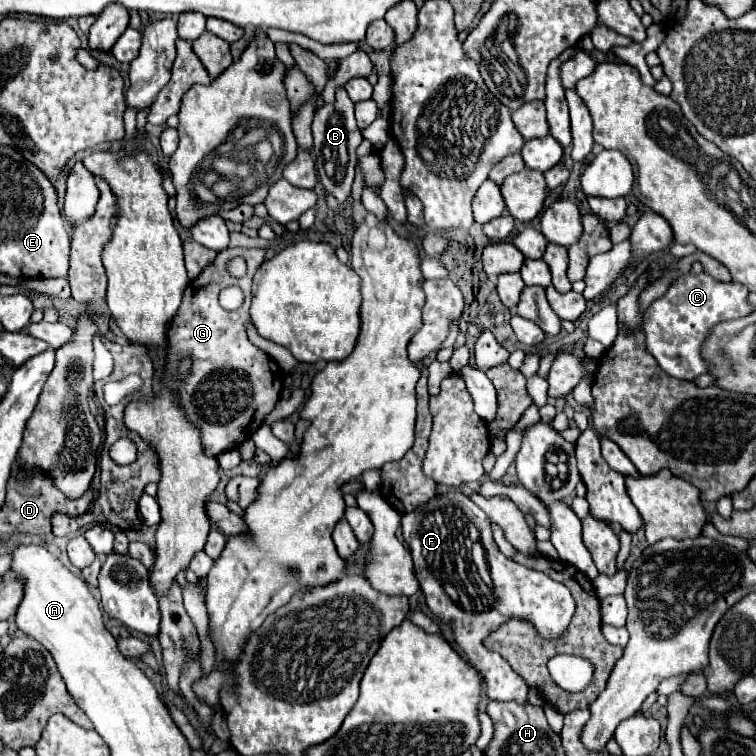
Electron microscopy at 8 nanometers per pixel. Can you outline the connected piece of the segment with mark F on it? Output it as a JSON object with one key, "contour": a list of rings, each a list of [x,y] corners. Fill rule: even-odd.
{"contour":[[[448,491],[446,495],[436,495],[426,505],[420,505],[412,513],[406,513],[402,517],[402,531],[404,541],[410,547],[414,571],[420,581],[420,589],[426,597],[428,609],[442,623],[448,623],[452,627],[458,647],[464,651],[468,661],[474,663],[476,669],[484,675],[488,697],[496,701],[526,701],[524,679],[512,671],[512,667],[502,655],[490,653],[482,645],[482,641],[484,637],[488,637],[488,633],[498,629],[510,617],[528,619],[546,639],[560,637],[566,631],[574,613],[574,599],[568,587],[550,579],[546,573],[528,569],[504,557],[492,539],[488,515],[462,491]],[[466,523],[474,523],[478,527],[480,543],[486,549],[486,563],[492,575],[492,595],[488,599],[478,593],[478,587],[470,573],[464,537],[460,535],[460,527],[462,531],[466,531]]]}

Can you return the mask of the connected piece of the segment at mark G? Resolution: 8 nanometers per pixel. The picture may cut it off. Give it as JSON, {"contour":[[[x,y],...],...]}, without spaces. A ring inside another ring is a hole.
{"contour":[[[224,249],[216,255],[216,259],[204,267],[204,271],[192,279],[184,291],[184,299],[178,311],[178,317],[174,317],[174,327],[170,327],[170,345],[174,345],[174,351],[178,353],[190,353],[194,357],[194,373],[190,373],[190,381],[186,381],[186,389],[182,389],[182,405],[186,405],[186,413],[190,413],[192,421],[198,421],[202,429],[202,445],[206,445],[206,453],[212,457],[234,449],[248,441],[252,433],[264,423],[264,417],[274,409],[276,401],[280,399],[282,393],[282,381],[284,381],[284,371],[278,367],[278,363],[266,355],[262,349],[258,349],[246,333],[246,323],[250,321],[250,287],[252,287],[252,277],[260,263],[266,259],[266,249]],[[242,255],[248,263],[248,273],[242,279],[234,279],[226,273],[224,265],[230,257]],[[238,285],[244,291],[244,303],[236,311],[226,311],[218,303],[218,293],[224,287]]]}

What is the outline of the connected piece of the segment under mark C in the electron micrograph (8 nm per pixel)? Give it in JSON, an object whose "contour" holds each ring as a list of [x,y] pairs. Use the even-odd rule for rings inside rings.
{"contour":[[[688,273],[676,279],[668,287],[668,291],[646,309],[642,317],[642,329],[646,333],[646,351],[656,357],[658,365],[670,377],[696,379],[708,373],[708,361],[702,359],[702,343],[706,341],[714,325],[746,317],[754,311],[754,307],[748,303],[748,293],[750,291],[738,281],[722,283],[706,273]]]}

